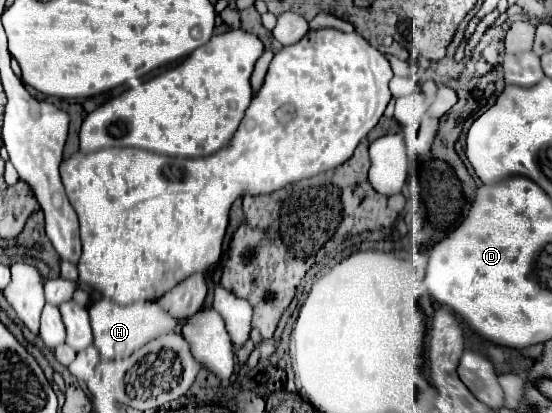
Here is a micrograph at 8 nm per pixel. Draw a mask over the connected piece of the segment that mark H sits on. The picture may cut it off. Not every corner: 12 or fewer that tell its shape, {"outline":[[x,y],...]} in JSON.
{"outline":[[158,302],[90,306],[104,360],[130,356],[182,326]]}

